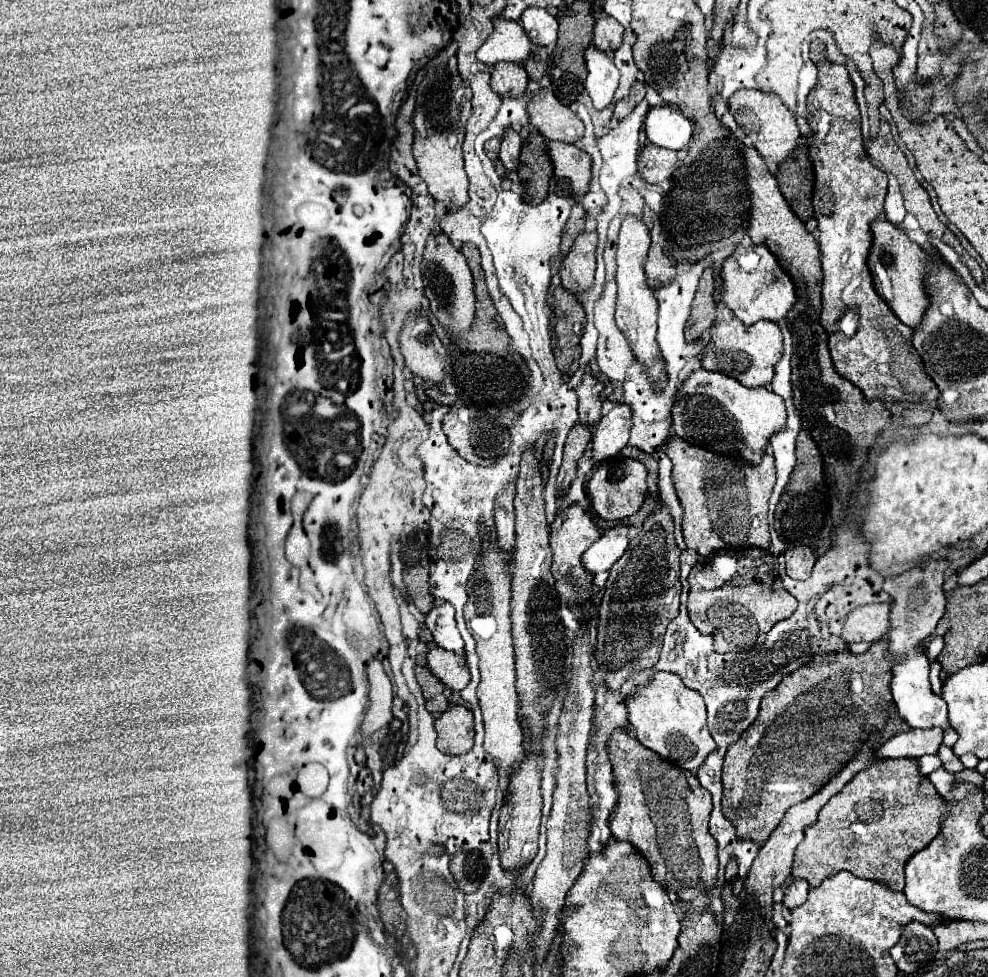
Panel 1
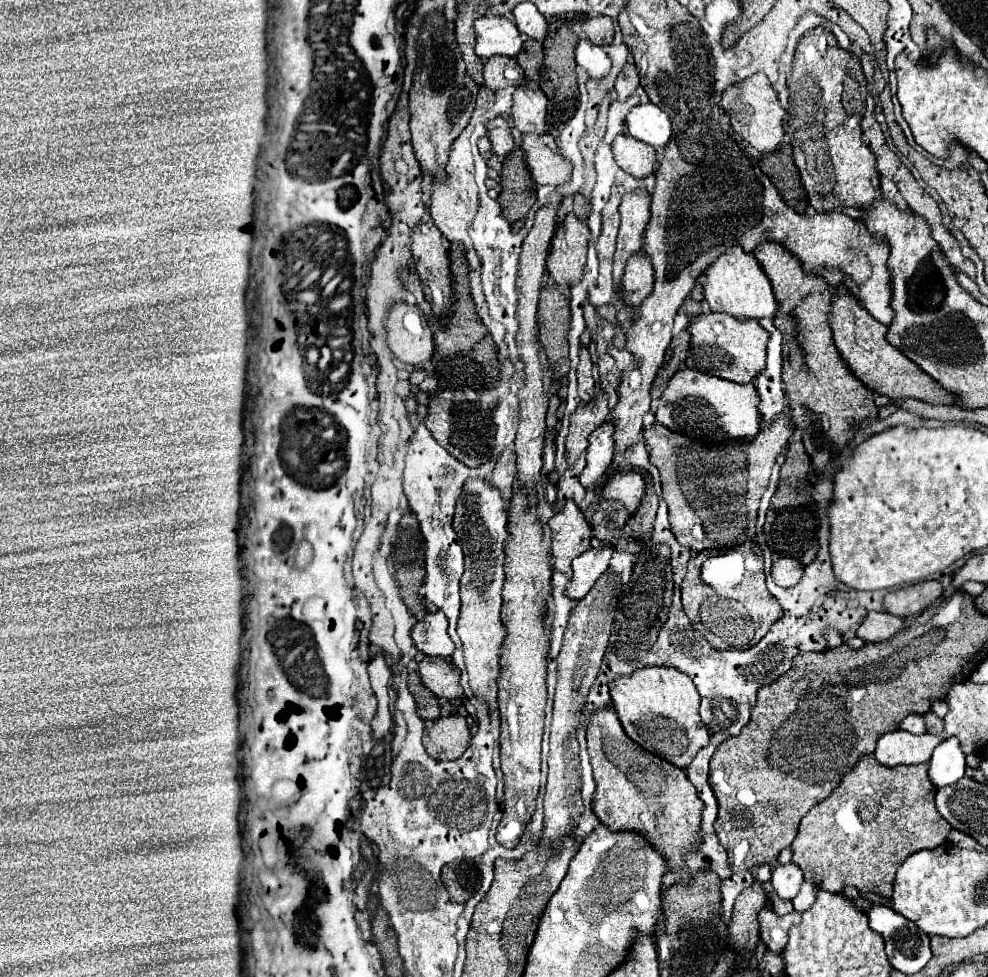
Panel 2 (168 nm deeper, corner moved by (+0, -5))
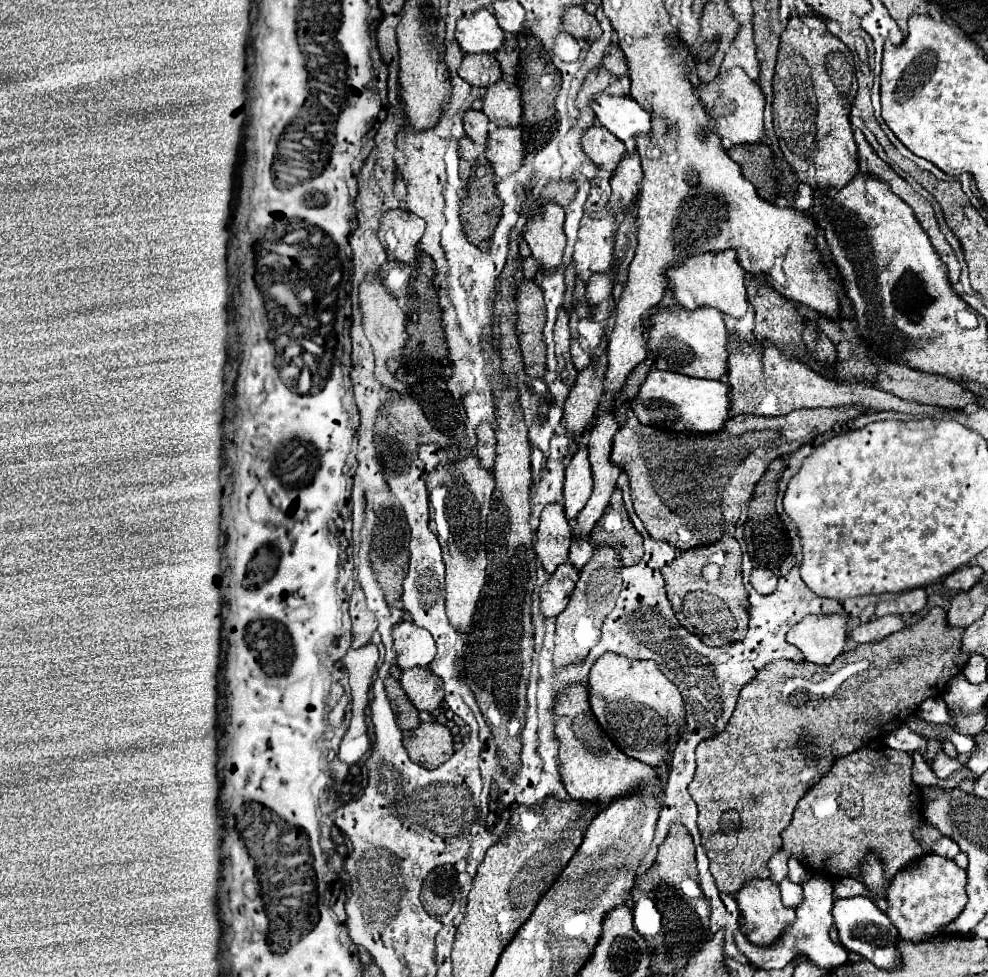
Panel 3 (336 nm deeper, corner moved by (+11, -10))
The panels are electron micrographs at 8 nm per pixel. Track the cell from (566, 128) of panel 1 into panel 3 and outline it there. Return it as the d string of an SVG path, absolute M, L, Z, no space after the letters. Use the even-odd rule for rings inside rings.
M503 76L503 80L487 88L483 98L483 112L495 126L521 126L521 88L513 76Z

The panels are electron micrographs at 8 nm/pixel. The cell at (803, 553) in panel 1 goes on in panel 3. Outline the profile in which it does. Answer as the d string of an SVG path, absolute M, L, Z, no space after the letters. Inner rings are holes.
M755 568L751 574L751 586L761 594L771 594L777 588L779 576L769 568Z

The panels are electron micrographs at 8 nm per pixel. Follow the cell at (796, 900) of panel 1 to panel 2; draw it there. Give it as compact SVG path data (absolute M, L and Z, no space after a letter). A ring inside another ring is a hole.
M788 863L788 865L778 865L778 867L772 871L772 887L774 887L774 891L776 891L782 899L792 901L792 899L796 897L796 893L800 891L802 881L804 881L802 871L796 869L792 863Z

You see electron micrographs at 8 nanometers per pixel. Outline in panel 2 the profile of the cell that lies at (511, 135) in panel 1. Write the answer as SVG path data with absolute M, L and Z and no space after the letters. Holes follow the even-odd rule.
M494 117L486 123L486 129L488 129L488 139L492 143L492 149L500 157L508 155L514 147L514 139L510 135L510 123L504 117Z

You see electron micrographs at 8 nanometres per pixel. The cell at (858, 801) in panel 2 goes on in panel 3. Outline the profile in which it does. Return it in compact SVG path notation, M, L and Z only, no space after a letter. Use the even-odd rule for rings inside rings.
M859 748L857 752L851 752L849 756L841 758L837 764L833 764L831 772L823 776L805 798L799 800L791 824L783 830L783 850L787 850L791 856L795 856L809 874L825 876L831 884L843 880L843 878L855 878L861 876L861 866L865 856L875 854L885 864L885 878L891 880L901 866L909 864L913 858L923 856L927 850L919 840L915 840L913 832L923 824L923 792L911 778L913 758L905 752L891 750L891 748Z

